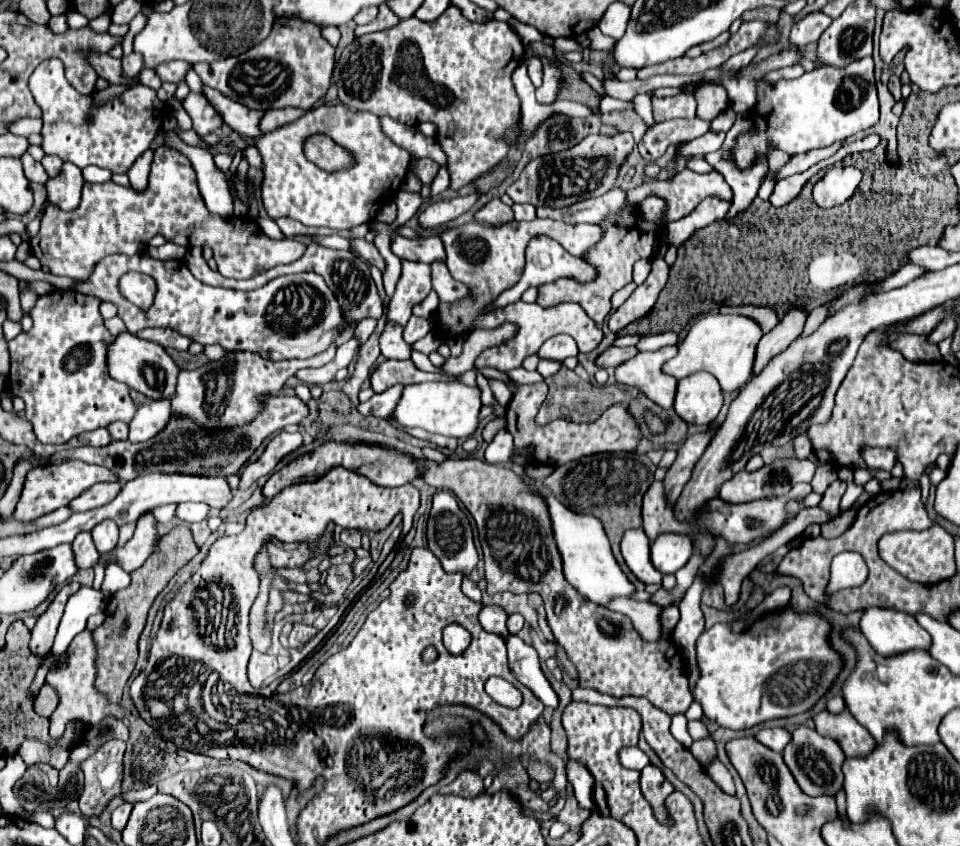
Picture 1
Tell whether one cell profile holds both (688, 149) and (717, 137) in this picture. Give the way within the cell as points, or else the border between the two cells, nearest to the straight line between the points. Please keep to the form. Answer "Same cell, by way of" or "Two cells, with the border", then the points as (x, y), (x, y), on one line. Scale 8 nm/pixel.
Same cell, by way of (703, 146)

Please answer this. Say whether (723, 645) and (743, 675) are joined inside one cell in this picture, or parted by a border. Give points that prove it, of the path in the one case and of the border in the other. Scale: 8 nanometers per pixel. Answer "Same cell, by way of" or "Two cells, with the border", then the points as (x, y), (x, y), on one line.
Same cell, by way of (743, 674)

